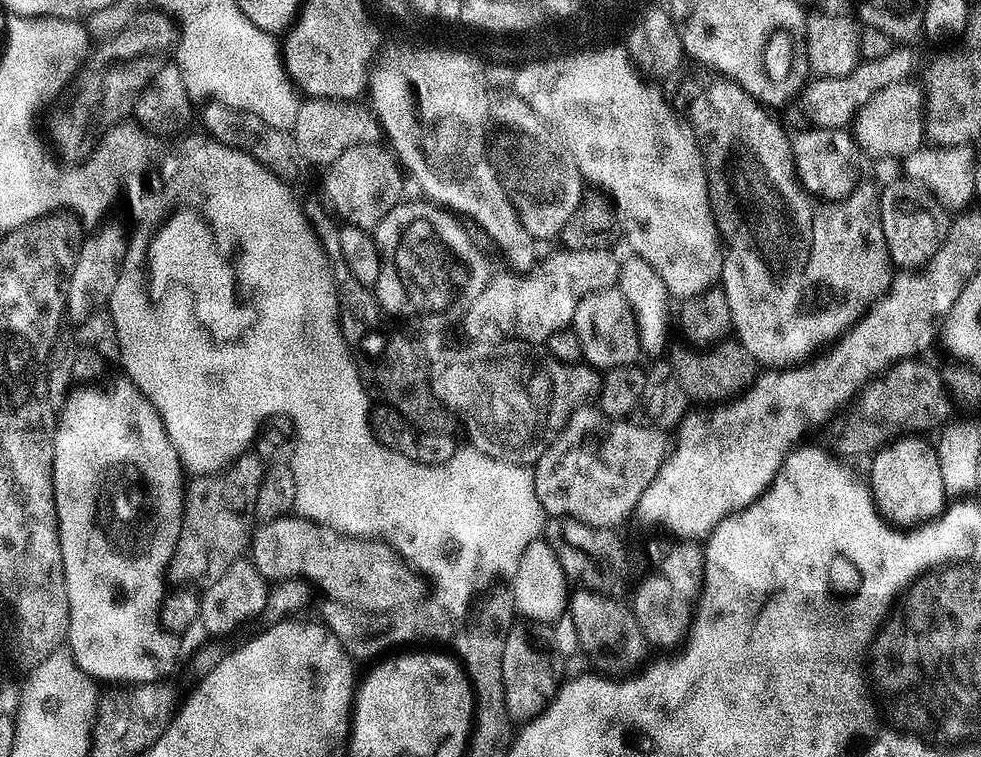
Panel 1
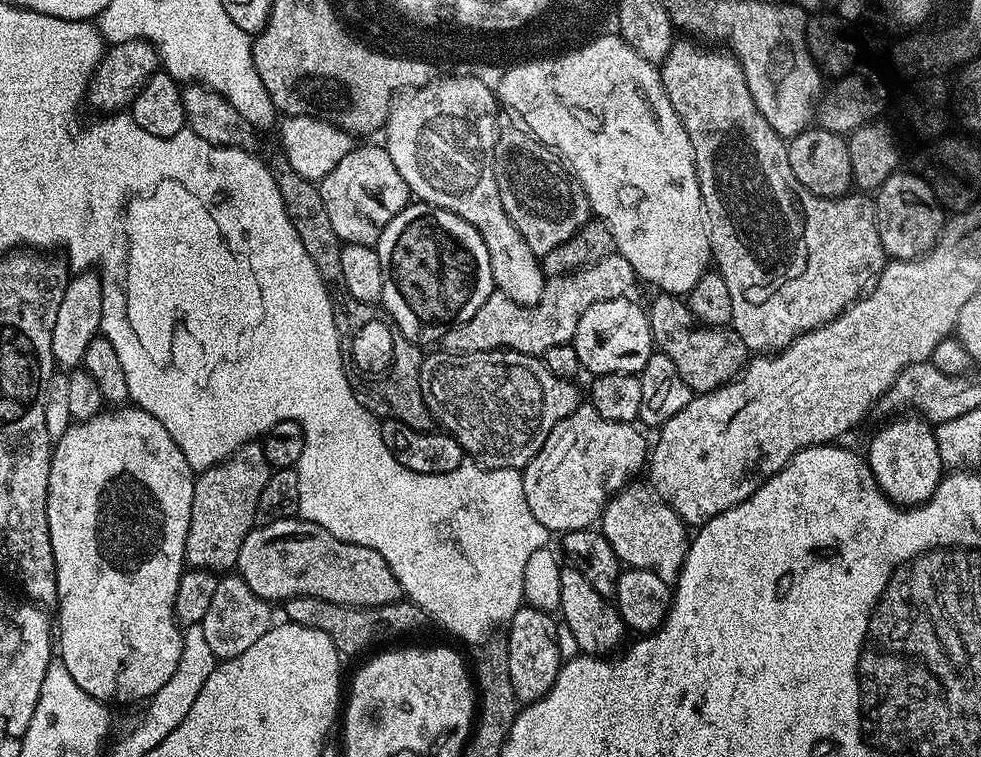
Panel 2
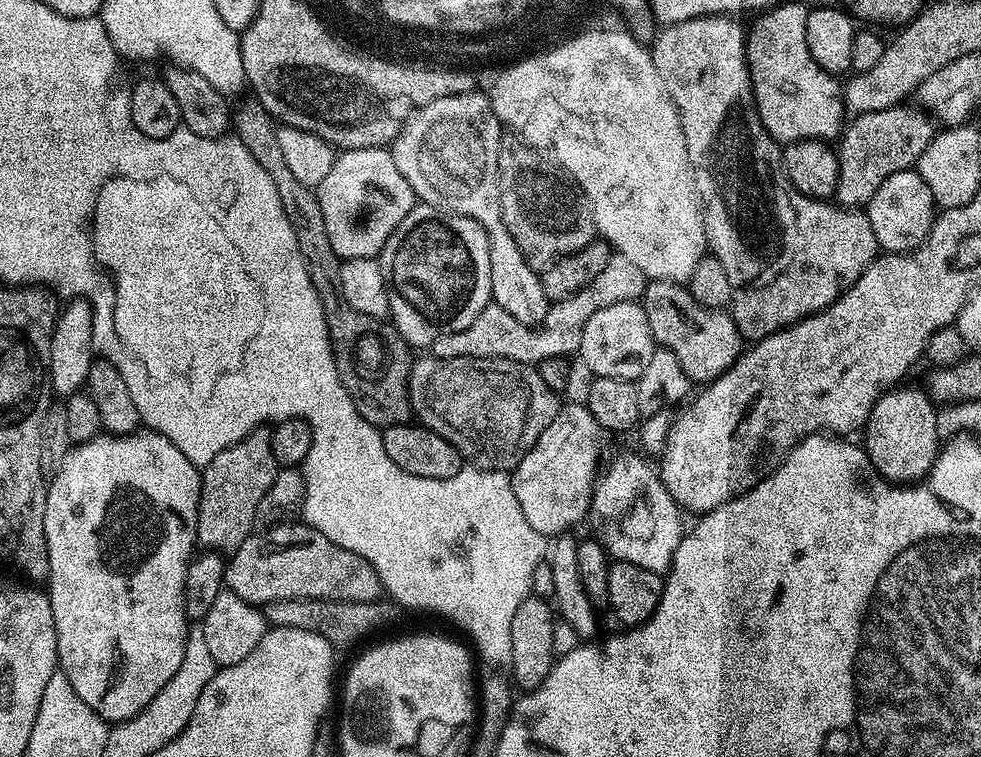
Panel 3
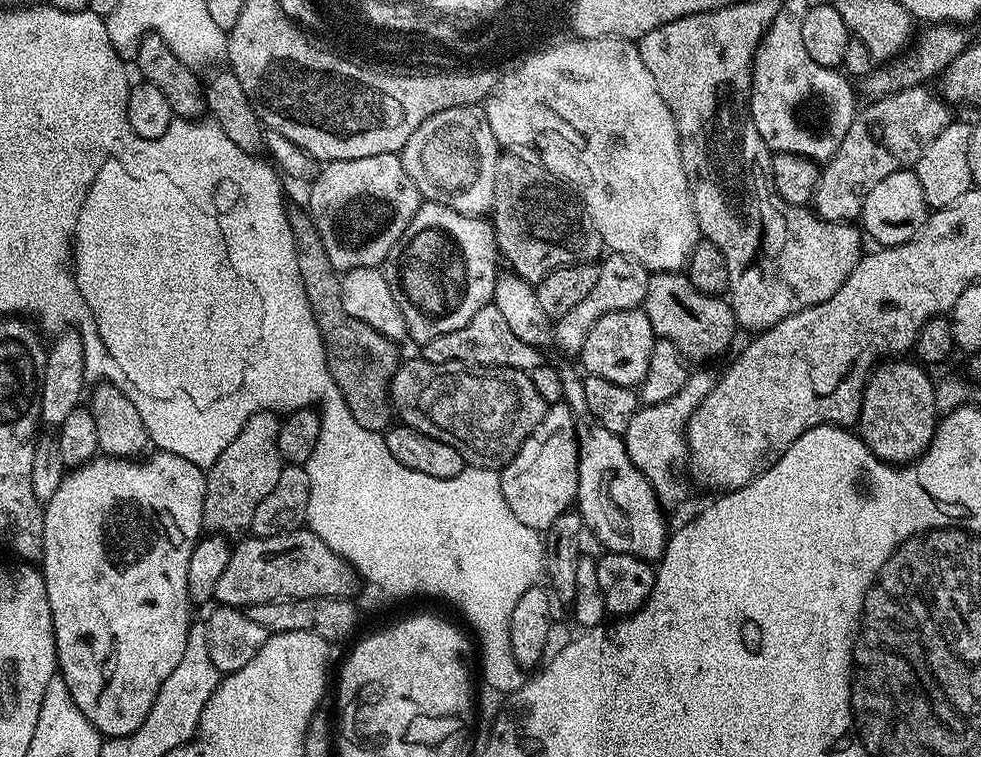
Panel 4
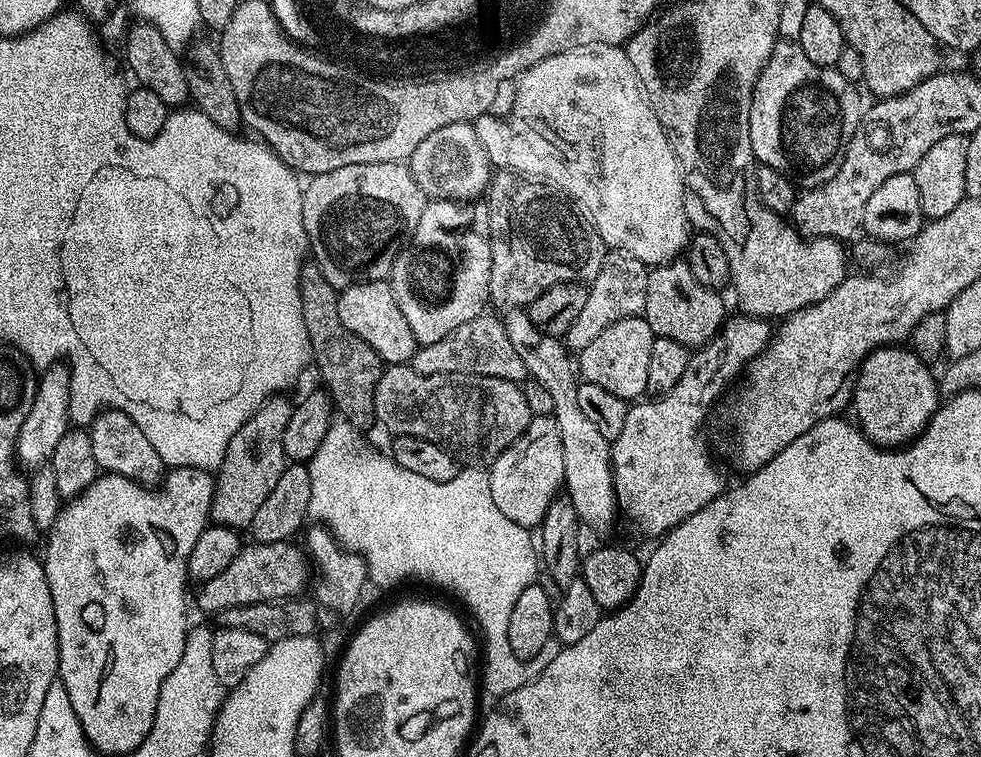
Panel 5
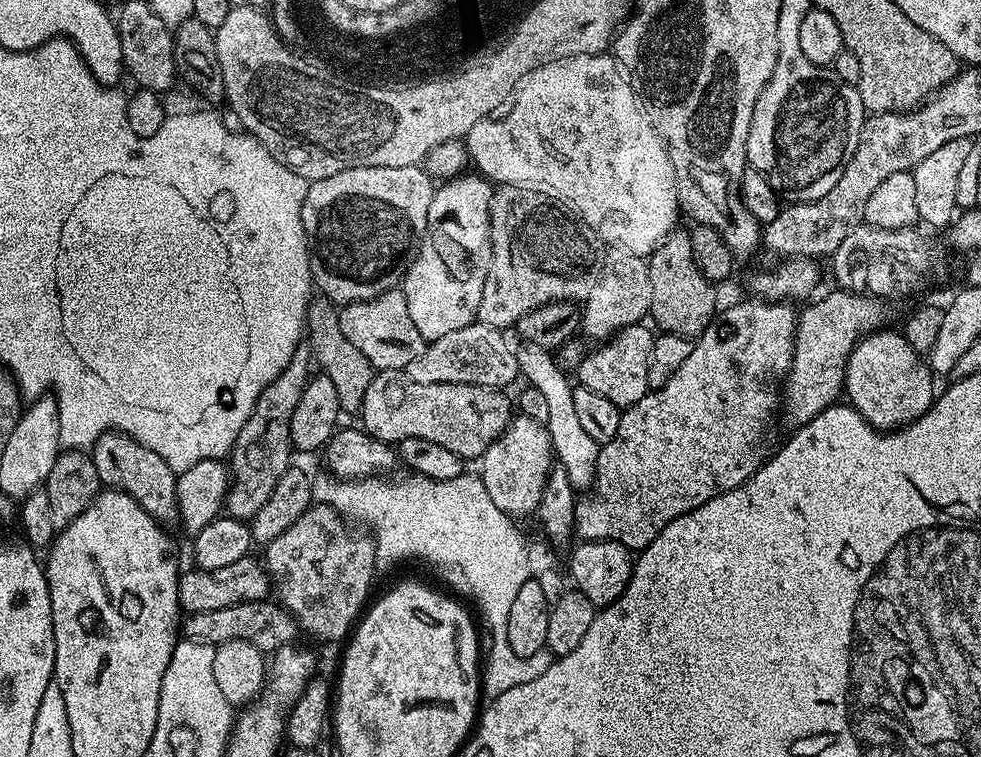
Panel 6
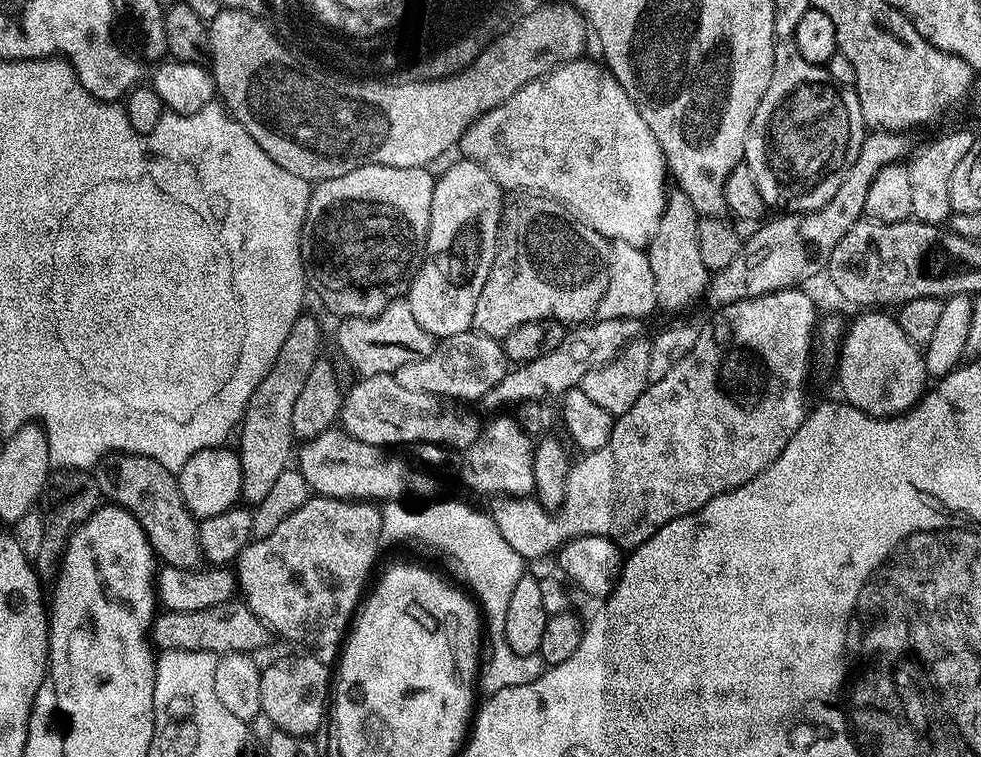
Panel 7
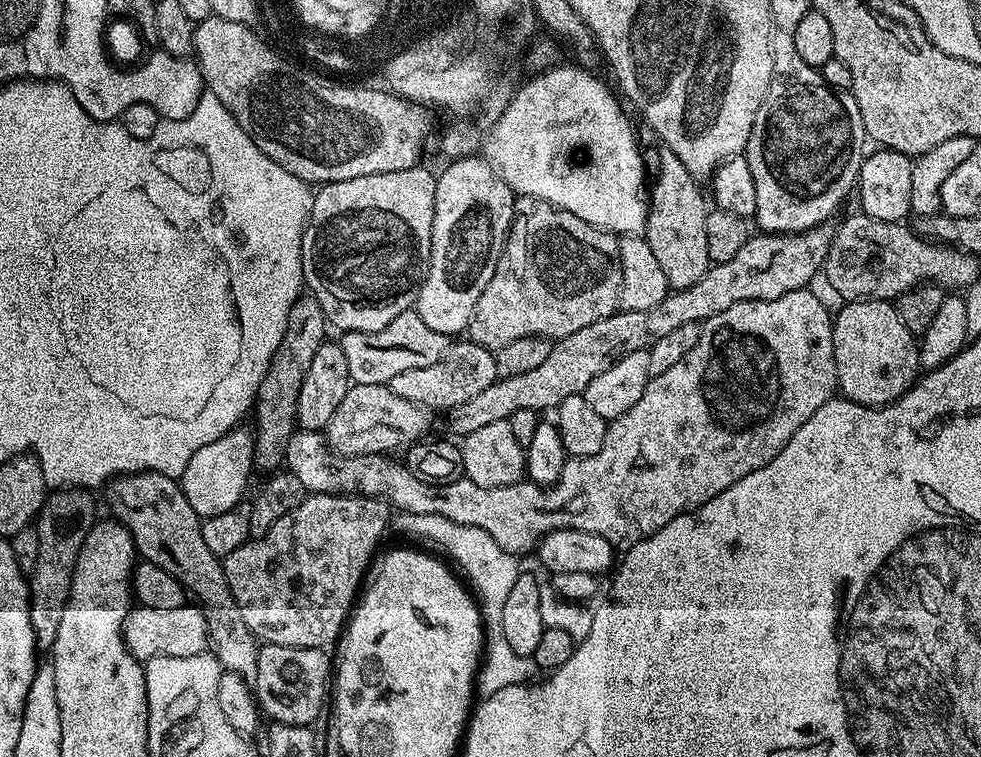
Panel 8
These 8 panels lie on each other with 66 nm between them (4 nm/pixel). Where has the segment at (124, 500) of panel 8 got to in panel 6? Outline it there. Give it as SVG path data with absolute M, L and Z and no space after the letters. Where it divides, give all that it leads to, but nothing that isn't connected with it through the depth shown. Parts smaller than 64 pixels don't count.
M113 430L100 435L91 447L90 455L94 462L94 470L98 470L98 478L105 489L124 492L130 498L134 498L134 502L138 502L138 506L142 506L142 510L146 510L146 514L150 514L157 522L177 519L178 474L170 466L166 466L166 462L162 462L162 458L158 458L154 450L142 446L125 432Z

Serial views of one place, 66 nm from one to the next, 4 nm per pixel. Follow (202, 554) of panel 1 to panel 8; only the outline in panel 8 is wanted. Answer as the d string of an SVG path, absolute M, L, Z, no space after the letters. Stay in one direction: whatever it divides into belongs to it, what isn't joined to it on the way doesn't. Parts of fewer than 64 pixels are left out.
M301 294L290 310L290 318L286 322L286 334L282 334L282 342L278 350L274 350L274 358L268 361L268 370L256 391L254 464L257 469L276 470L284 464L284 447L298 428L296 422L298 390L302 390L302 378L306 378L306 370L310 370L310 361L314 358L318 346L326 343L324 328L326 329L324 311L320 309L318 298L310 294Z

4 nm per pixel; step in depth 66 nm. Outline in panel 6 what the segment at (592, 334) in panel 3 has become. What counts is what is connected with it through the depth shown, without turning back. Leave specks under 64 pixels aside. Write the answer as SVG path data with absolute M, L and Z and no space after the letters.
M647 323L626 326L607 342L596 346L593 352L591 349L585 355L584 361L574 369L575 379L580 379L577 380L579 387L594 390L602 394L602 398L610 398L610 402L614 402L622 410L637 404L650 391L646 370L650 366L653 339L653 329Z

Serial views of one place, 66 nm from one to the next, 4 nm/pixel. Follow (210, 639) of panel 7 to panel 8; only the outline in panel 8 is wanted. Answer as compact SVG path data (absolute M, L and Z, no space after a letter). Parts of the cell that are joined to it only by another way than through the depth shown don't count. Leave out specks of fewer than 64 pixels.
M195 603L179 604L174 610L154 610L143 606L133 607L124 620L124 644L136 660L147 662L159 656L190 658L199 652L209 651L208 619Z

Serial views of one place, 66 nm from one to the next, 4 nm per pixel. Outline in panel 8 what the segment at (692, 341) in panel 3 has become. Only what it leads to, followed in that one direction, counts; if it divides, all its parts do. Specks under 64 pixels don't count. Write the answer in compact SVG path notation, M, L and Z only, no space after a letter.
M663 146L657 147L657 152L650 156L650 168L656 171L656 177L650 180L650 199L648 202L648 226L642 235L650 242L650 250L654 250L654 258L658 258L658 266L662 266L662 274L666 274L668 287L672 290L689 288L698 282L709 270L710 261L706 250L706 218L710 211L706 203L706 192L701 181L693 178L690 170L682 166L678 154Z

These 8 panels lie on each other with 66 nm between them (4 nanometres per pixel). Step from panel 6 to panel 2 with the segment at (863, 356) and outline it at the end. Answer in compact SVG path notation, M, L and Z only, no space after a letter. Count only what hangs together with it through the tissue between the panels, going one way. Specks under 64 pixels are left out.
M900 414L868 444L866 459L876 484L894 504L915 506L934 494L946 472L946 465L938 452L933 425L922 416Z

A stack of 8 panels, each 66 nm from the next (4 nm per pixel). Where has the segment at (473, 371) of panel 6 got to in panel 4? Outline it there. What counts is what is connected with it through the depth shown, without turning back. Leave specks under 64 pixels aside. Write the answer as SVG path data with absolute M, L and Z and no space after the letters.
M495 303L487 304L462 330L450 330L450 334L438 334L438 338L430 338L422 346L423 359L431 364L445 364L446 362L458 362L459 364L476 364L480 368L513 368L531 373L533 368L542 363L542 354L539 347L532 347L522 342L507 330L502 330L500 312Z

